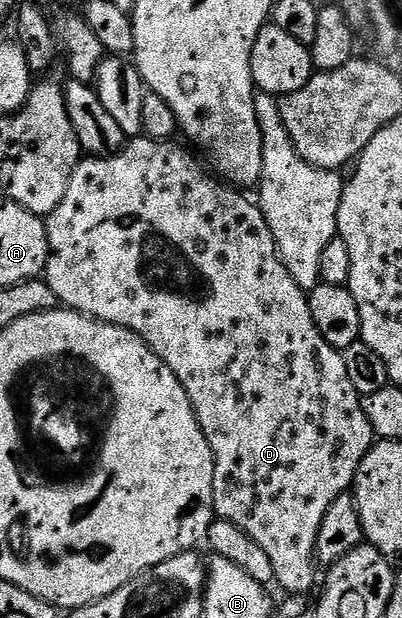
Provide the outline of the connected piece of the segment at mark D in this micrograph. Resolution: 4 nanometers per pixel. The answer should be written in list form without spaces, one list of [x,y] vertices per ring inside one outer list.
[[[134,137],[117,153],[105,157],[86,157],[79,162],[68,181],[64,201],[60,201],[60,205],[56,205],[54,212],[45,220],[50,260],[46,263],[44,281],[63,308],[139,335],[154,355],[168,365],[170,372],[185,389],[200,429],[214,454],[212,493],[215,516],[221,522],[236,525],[248,533],[248,537],[252,537],[252,541],[264,549],[268,561],[272,561],[274,583],[282,586],[287,596],[302,597],[307,594],[305,591],[314,587],[314,550],[316,537],[320,533],[320,521],[324,521],[324,513],[328,513],[330,506],[353,488],[354,475],[360,461],[364,461],[374,446],[376,436],[362,408],[363,400],[352,389],[352,381],[348,381],[348,369],[344,369],[342,352],[320,337],[320,329],[316,329],[316,321],[312,321],[307,292],[302,291],[296,281],[292,281],[288,269],[282,264],[272,229],[268,229],[268,221],[262,215],[261,206],[253,202],[250,204],[242,196],[245,194],[223,185],[209,174],[206,176],[184,148],[174,145],[170,141]]]

